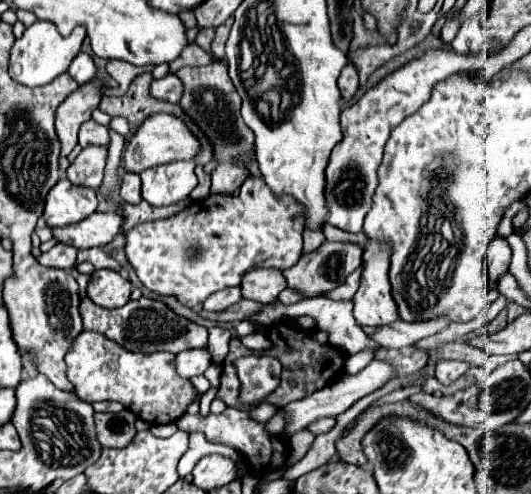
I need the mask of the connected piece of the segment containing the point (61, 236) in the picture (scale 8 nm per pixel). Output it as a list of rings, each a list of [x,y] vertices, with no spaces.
[[[96,211],[88,219],[76,225],[58,227],[52,231],[60,243],[72,243],[78,249],[88,249],[88,247],[108,245],[116,235],[122,233],[122,225],[124,225],[124,217],[120,213]]]

